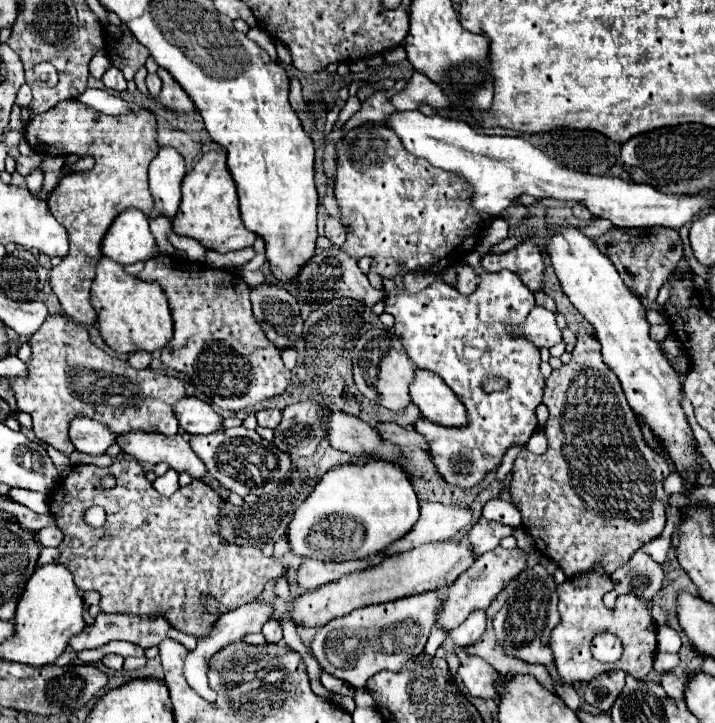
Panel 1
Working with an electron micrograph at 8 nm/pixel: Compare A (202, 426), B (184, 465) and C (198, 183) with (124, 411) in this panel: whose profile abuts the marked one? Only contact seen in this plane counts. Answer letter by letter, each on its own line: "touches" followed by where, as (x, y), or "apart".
A: touches (176, 413)
B: touches (148, 432)
C: apart

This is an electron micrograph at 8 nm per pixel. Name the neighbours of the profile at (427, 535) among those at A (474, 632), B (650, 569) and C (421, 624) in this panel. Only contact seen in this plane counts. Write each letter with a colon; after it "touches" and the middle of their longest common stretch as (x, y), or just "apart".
A: apart
B: apart
C: apart

